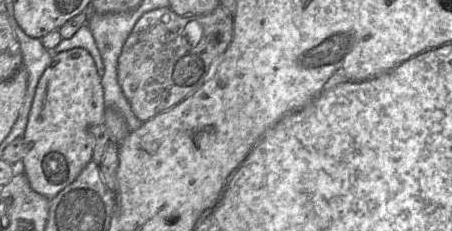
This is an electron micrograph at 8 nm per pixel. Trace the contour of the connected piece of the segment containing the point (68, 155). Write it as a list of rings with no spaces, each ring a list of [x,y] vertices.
[[[81,47],[53,53],[50,65],[43,72],[37,84],[35,96],[23,134],[23,171],[35,192],[54,198],[62,189],[72,183],[92,160],[95,137],[93,129],[105,120],[104,91],[96,64],[90,53]]]

